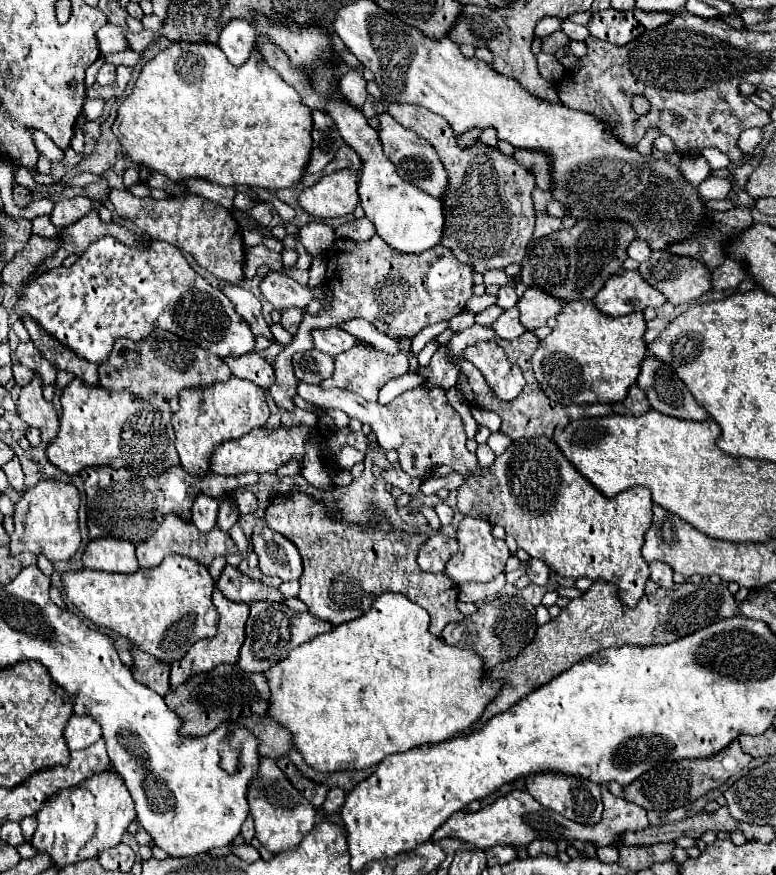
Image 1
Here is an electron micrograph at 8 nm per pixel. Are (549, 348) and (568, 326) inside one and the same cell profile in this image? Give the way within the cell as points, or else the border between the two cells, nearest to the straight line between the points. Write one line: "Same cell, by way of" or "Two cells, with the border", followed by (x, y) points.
Same cell, by way of (562, 338)

